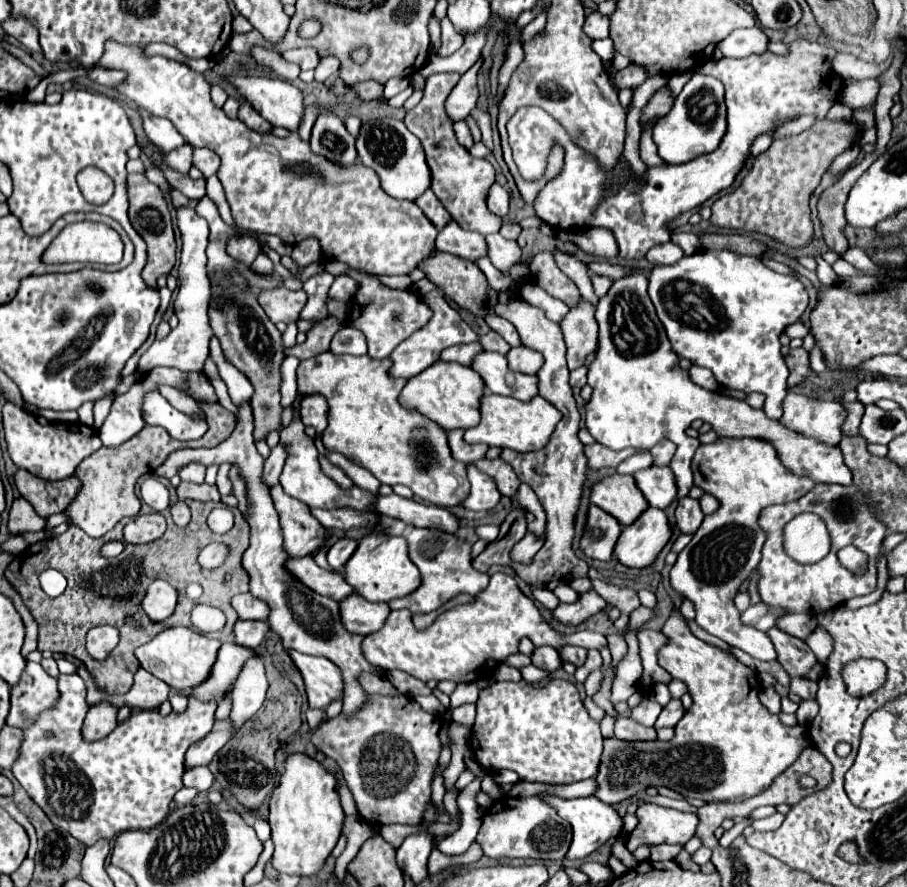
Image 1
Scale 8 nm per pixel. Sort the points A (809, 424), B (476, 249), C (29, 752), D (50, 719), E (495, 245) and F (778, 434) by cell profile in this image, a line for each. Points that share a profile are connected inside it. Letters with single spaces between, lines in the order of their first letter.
A
B
C D
E
F

